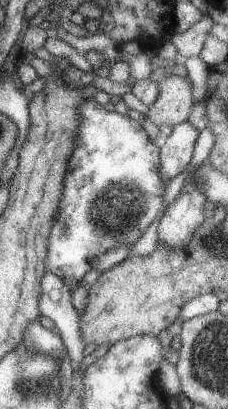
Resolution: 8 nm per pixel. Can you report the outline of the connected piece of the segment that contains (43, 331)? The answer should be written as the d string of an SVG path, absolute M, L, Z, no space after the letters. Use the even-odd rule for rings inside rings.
M36 320L24 328L21 345L36 355L56 360L56 363L70 361L59 334L55 330L43 328Z

